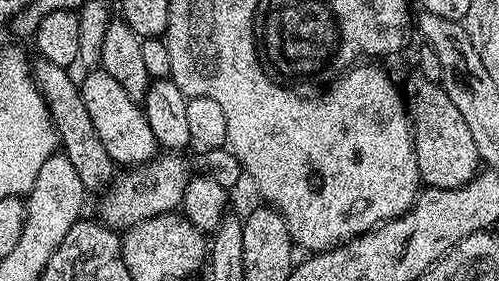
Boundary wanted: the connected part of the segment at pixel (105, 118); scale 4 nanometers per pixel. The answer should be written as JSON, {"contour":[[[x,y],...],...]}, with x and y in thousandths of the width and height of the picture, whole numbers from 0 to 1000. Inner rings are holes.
{"contour":[[[204,238],[184,246],[170,260],[156,292],[162,352],[170,352],[170,381],[178,391],[178,423],[186,423],[186,456],[202,491],[210,537],[218,537],[218,566],[232,591],[261,594],[267,587],[293,587],[315,544],[315,505],[307,466],[299,456],[295,416],[287,402],[285,370],[273,349],[261,345]]]}

